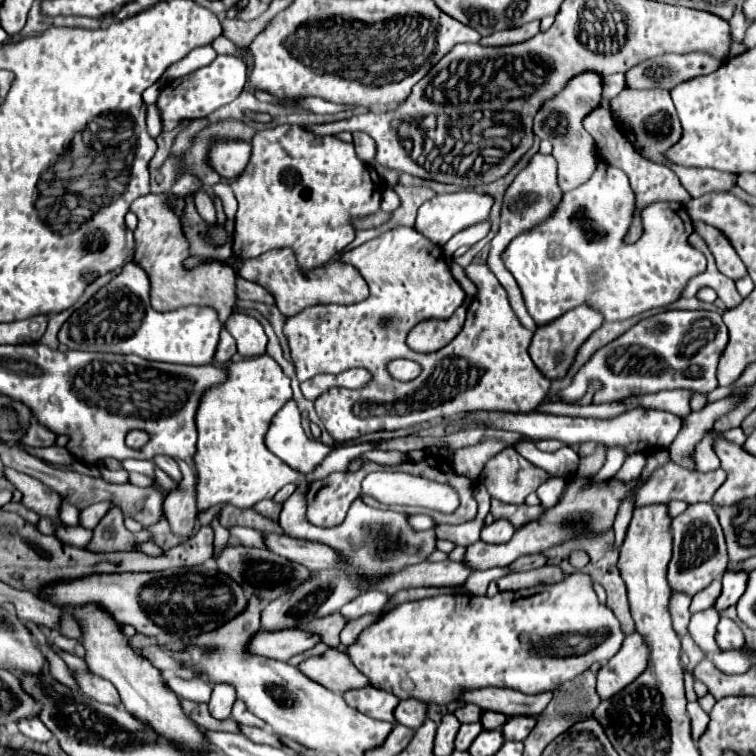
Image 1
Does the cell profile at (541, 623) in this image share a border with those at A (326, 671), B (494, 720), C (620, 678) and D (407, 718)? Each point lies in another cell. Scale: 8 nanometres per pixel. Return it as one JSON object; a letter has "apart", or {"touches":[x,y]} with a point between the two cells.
{"A":{"touches":[356,667]},"B":"apart","C":{"touches":[616,651]},"D":{"touches":[415,699]}}

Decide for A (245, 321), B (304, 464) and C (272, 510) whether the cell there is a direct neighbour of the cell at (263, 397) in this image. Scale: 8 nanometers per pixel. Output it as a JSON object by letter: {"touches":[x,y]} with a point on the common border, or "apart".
{"A":{"touches":[255,356]},"B":{"touches":[274,452]},"C":{"touches":[261,500]}}

